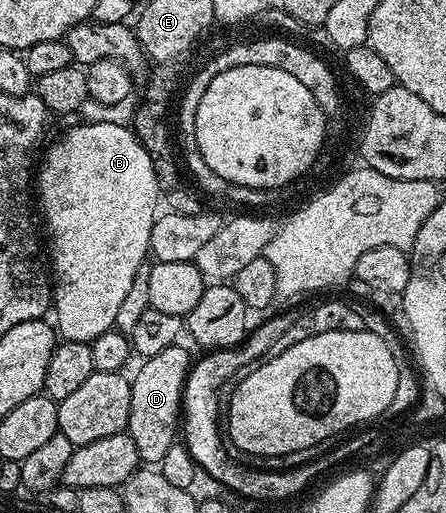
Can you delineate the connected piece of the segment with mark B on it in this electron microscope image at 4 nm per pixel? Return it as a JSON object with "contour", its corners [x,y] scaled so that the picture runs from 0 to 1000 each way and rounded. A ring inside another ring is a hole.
{"contour":[[[186,236],[182,244],[143,255],[121,279],[114,275],[101,287],[99,306],[81,331],[81,394],[90,404],[92,431],[94,425],[103,431],[103,448],[112,454],[108,511],[117,520],[117,612],[119,618],[130,618],[130,628],[126,626],[128,649],[152,667],[204,669],[215,655],[258,641],[260,608],[269,602],[269,593],[278,587],[287,561],[296,561],[296,554],[305,546],[305,530],[330,509],[327,503],[336,495],[341,437],[359,415],[359,404],[354,404],[354,394],[359,402],[359,365],[350,351],[350,335],[341,327],[336,300],[318,287],[314,273],[303,265],[298,251],[289,244],[271,246],[269,242],[195,236]]]}

